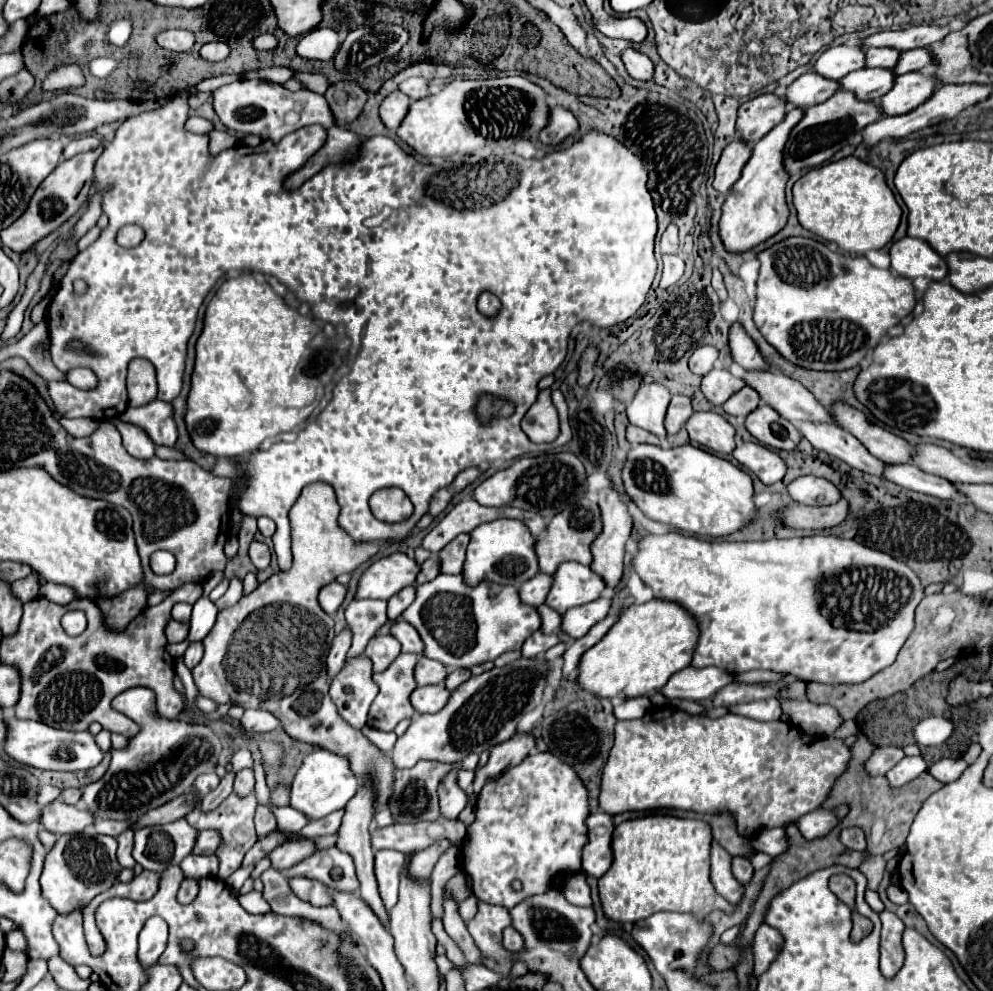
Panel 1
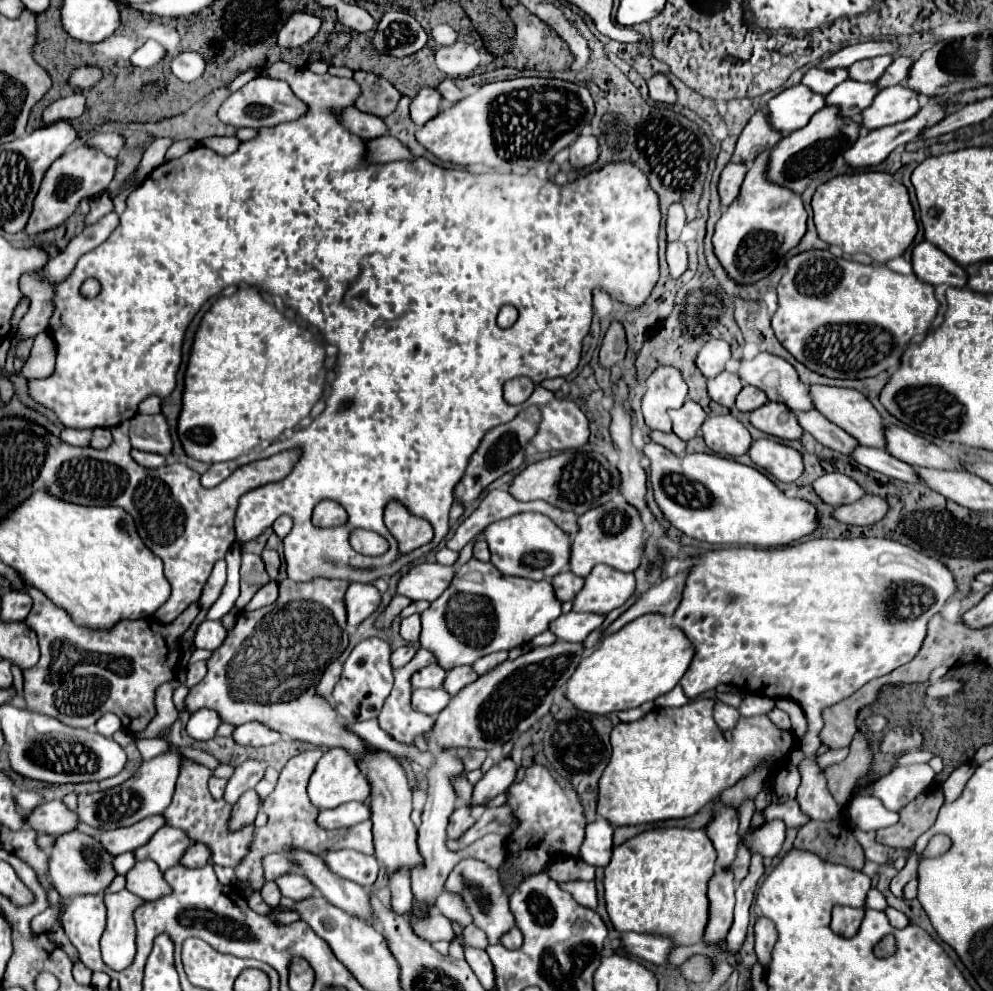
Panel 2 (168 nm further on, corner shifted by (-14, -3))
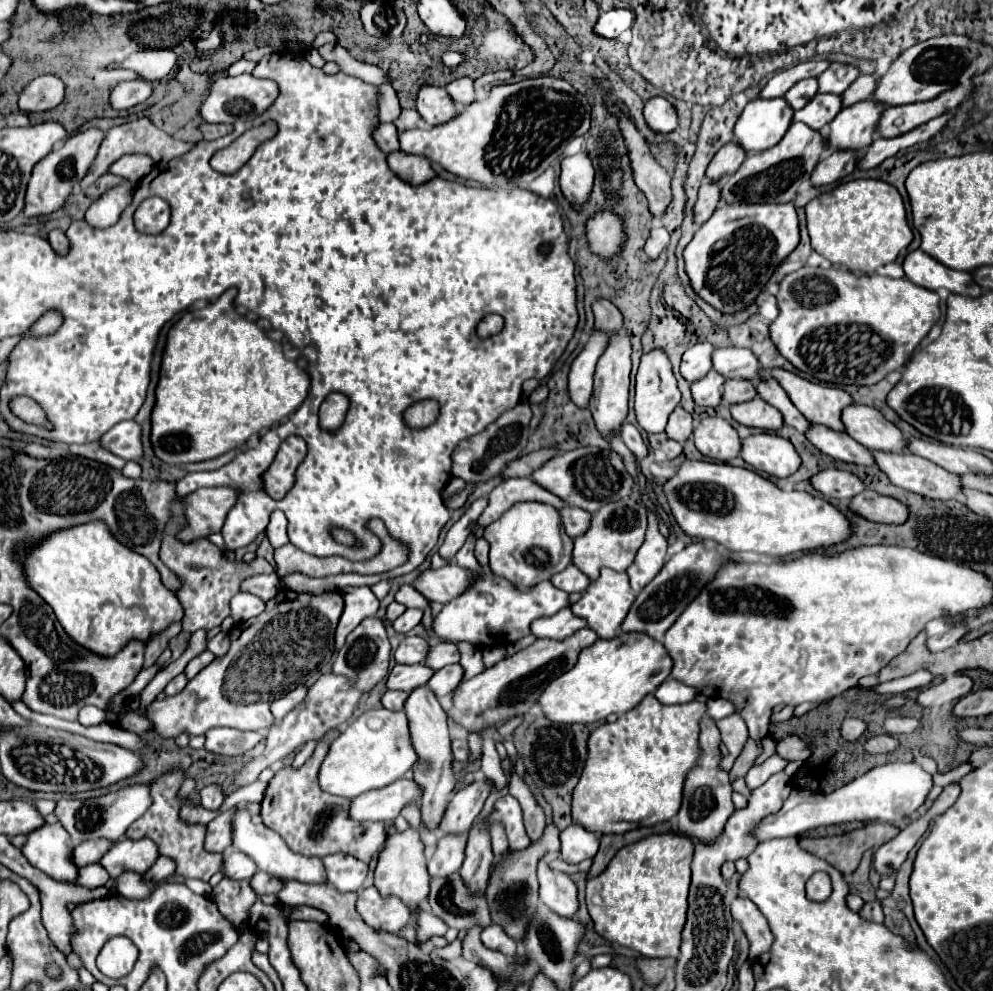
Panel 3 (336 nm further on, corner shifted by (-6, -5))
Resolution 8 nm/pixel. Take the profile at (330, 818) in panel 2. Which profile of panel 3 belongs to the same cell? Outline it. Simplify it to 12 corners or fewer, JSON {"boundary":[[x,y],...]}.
{"boundary":[[401,778],[353,798],[353,820],[393,822],[423,790]]}

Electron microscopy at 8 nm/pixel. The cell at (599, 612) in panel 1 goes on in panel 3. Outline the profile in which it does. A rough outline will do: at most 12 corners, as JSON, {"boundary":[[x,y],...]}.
{"boundary":[[569,608],[531,622],[535,638],[565,640],[587,622]]}

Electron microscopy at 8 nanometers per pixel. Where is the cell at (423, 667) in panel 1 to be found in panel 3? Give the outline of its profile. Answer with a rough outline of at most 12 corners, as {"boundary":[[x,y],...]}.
{"boundary":[[395,664],[387,688],[411,692],[433,676],[423,664]]}

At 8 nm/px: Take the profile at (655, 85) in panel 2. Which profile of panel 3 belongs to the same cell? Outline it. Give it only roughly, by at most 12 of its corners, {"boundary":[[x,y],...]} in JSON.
{"boundary":[[657,96],[643,110],[647,126],[657,134],[677,128],[677,112]]}

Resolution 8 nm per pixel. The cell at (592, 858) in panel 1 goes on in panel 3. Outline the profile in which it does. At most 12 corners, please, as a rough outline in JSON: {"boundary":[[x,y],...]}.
{"boundary":[[579,824],[561,834],[561,860],[579,864],[593,858],[599,840]]}

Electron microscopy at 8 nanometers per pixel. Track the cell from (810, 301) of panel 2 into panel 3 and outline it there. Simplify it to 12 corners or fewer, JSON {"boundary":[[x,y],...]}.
{"boundary":[[799,268],[777,350],[837,386],[901,370],[939,320],[911,280]]}

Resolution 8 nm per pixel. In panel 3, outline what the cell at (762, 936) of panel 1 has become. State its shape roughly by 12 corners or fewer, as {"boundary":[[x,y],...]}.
{"boundary":[[737,896],[731,914],[751,944],[755,960],[773,944],[765,916],[749,898]]}

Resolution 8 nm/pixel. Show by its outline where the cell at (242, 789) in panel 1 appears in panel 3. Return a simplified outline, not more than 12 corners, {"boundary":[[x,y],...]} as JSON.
{"boundary":[[233,810],[221,812],[205,832],[207,852],[231,846]]}

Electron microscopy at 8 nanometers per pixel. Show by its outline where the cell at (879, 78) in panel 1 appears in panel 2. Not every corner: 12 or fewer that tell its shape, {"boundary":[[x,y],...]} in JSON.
{"boundary":[[845,80],[827,94],[827,106],[857,118],[879,94],[875,82]]}

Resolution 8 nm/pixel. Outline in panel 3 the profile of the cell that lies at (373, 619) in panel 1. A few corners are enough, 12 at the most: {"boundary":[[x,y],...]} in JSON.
{"boundary":[[411,584],[401,586],[395,600],[425,610],[429,602]]}

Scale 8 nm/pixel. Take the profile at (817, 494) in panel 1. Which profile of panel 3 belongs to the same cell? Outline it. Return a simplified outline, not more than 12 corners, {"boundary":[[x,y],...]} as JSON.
{"boundary":[[827,468],[811,478],[825,498],[851,500],[865,490],[859,476]]}

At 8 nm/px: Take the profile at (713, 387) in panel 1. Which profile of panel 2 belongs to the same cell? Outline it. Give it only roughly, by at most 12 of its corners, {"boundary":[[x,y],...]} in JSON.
{"boundary":[[721,372],[707,380],[709,396],[731,408],[743,382]]}

